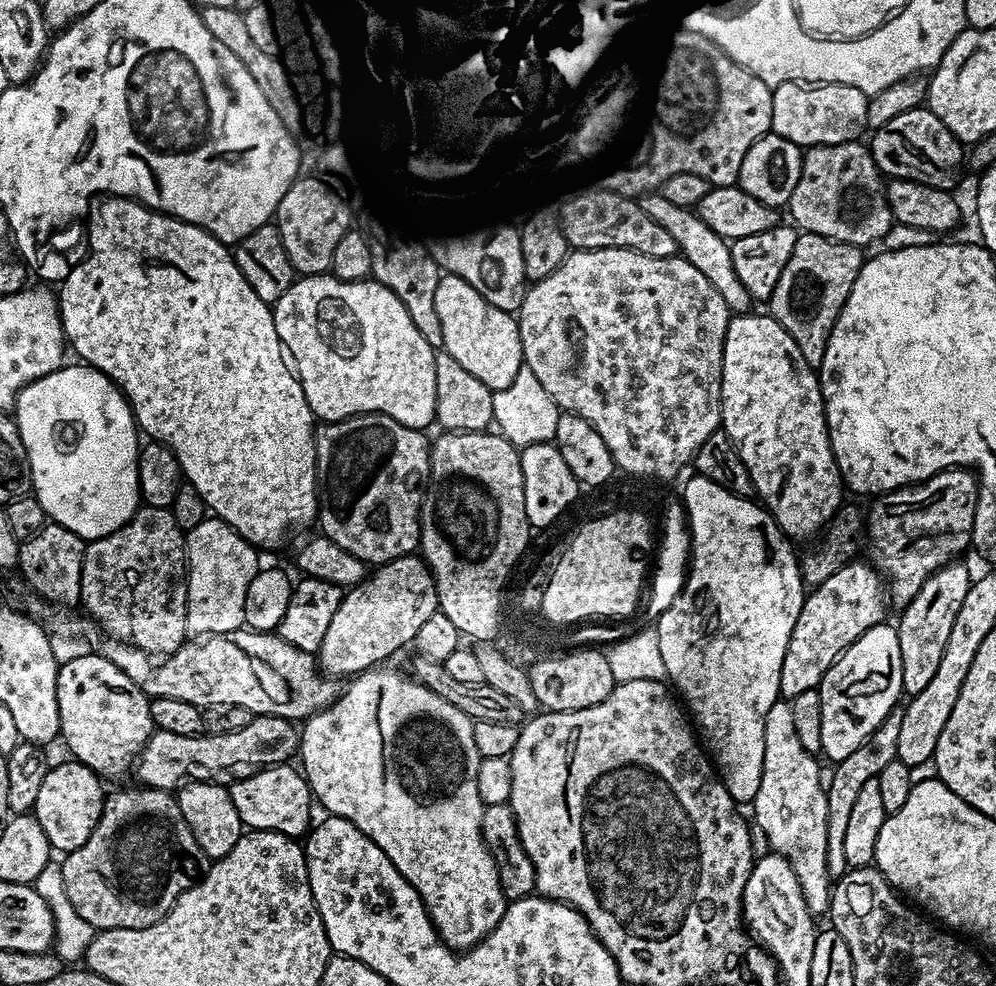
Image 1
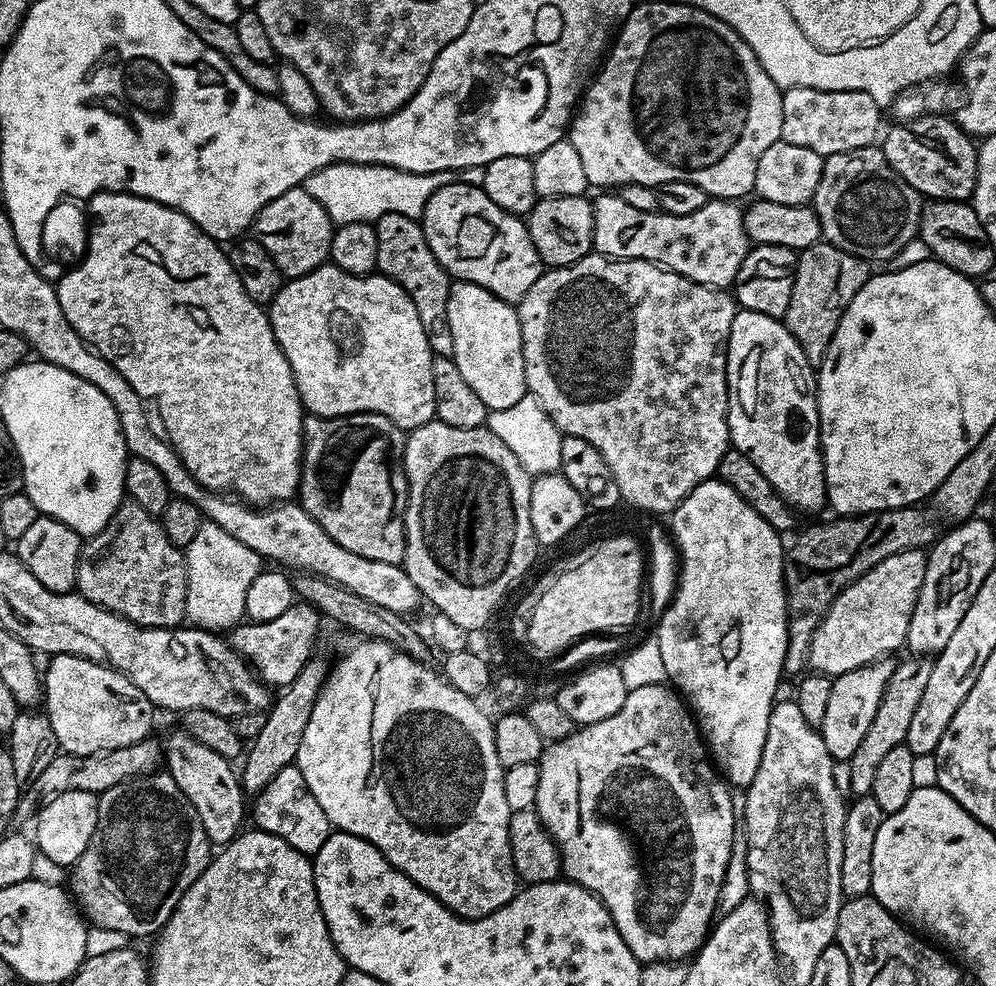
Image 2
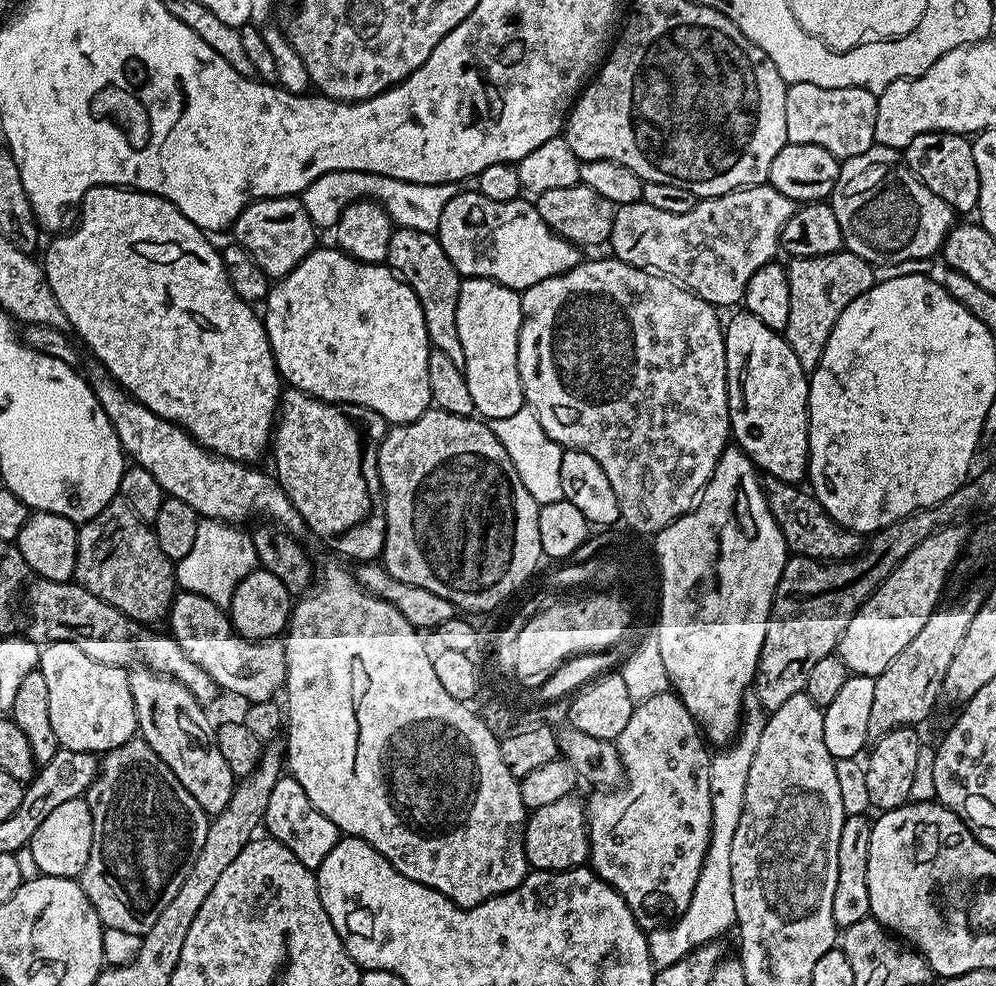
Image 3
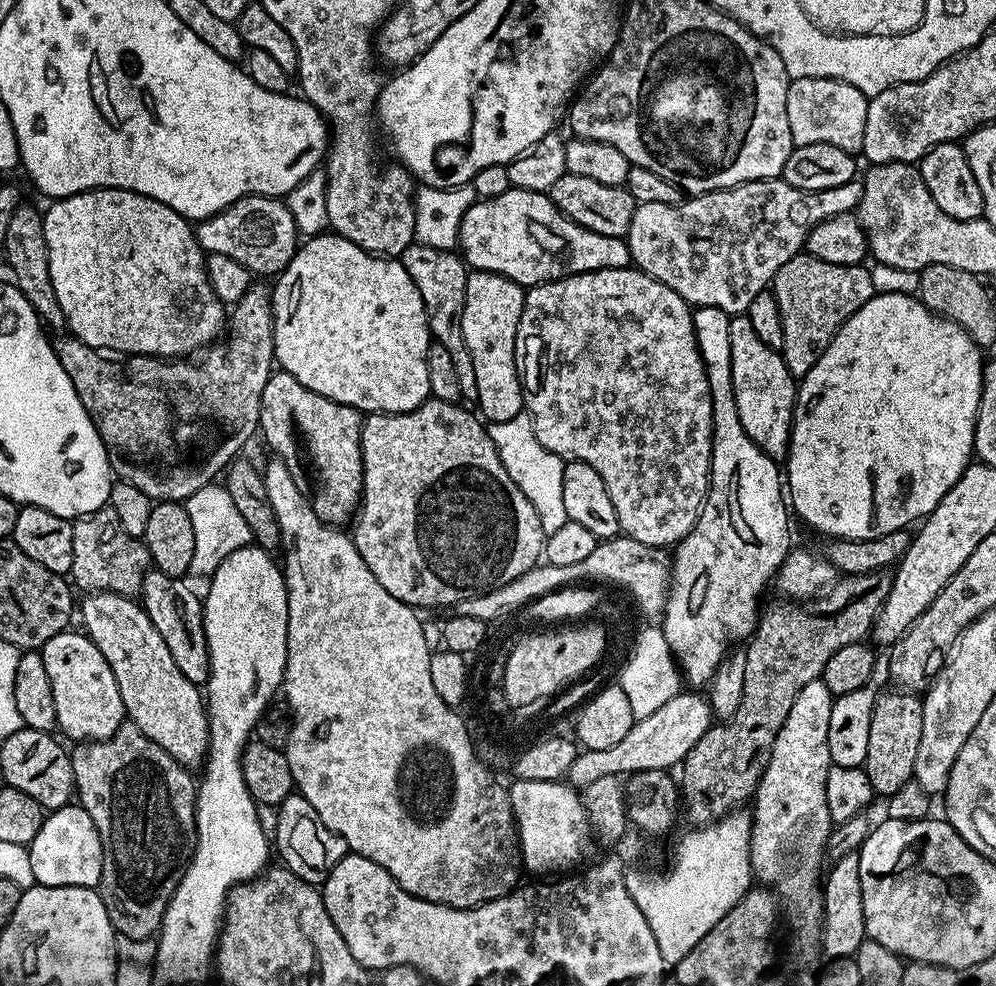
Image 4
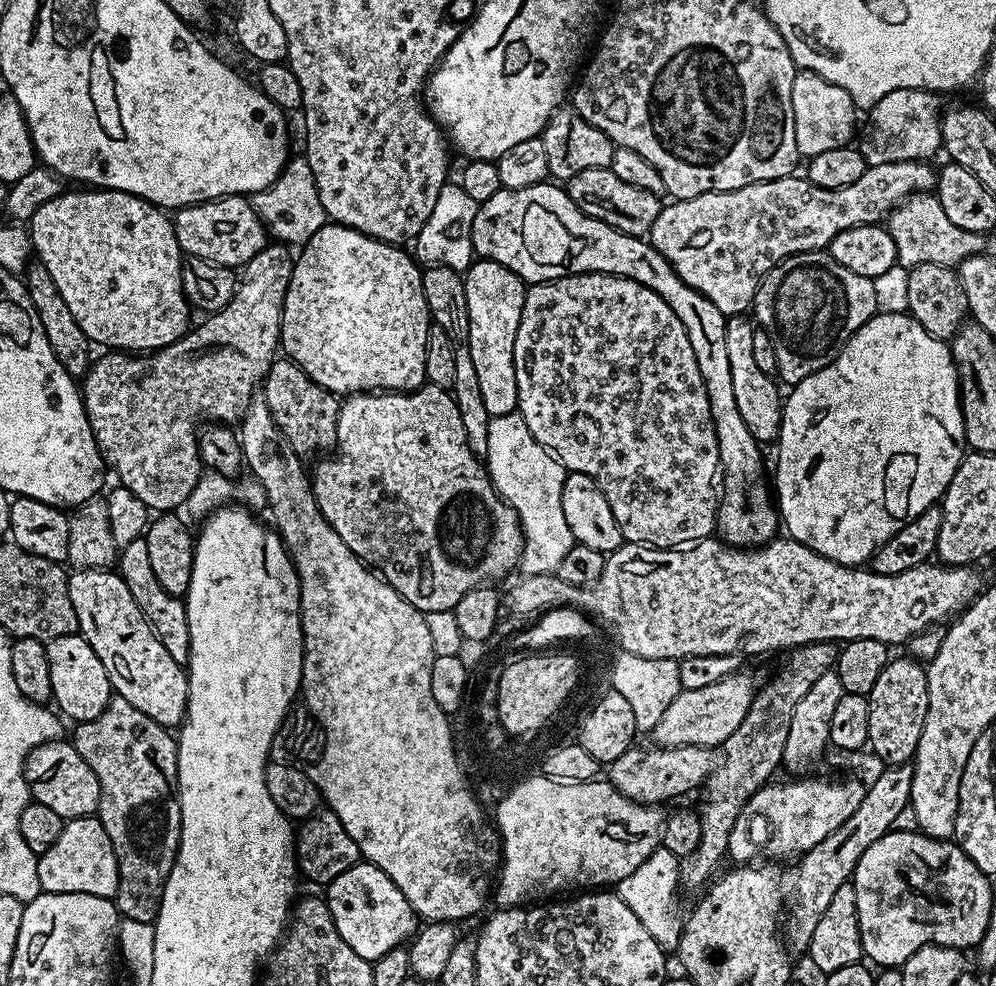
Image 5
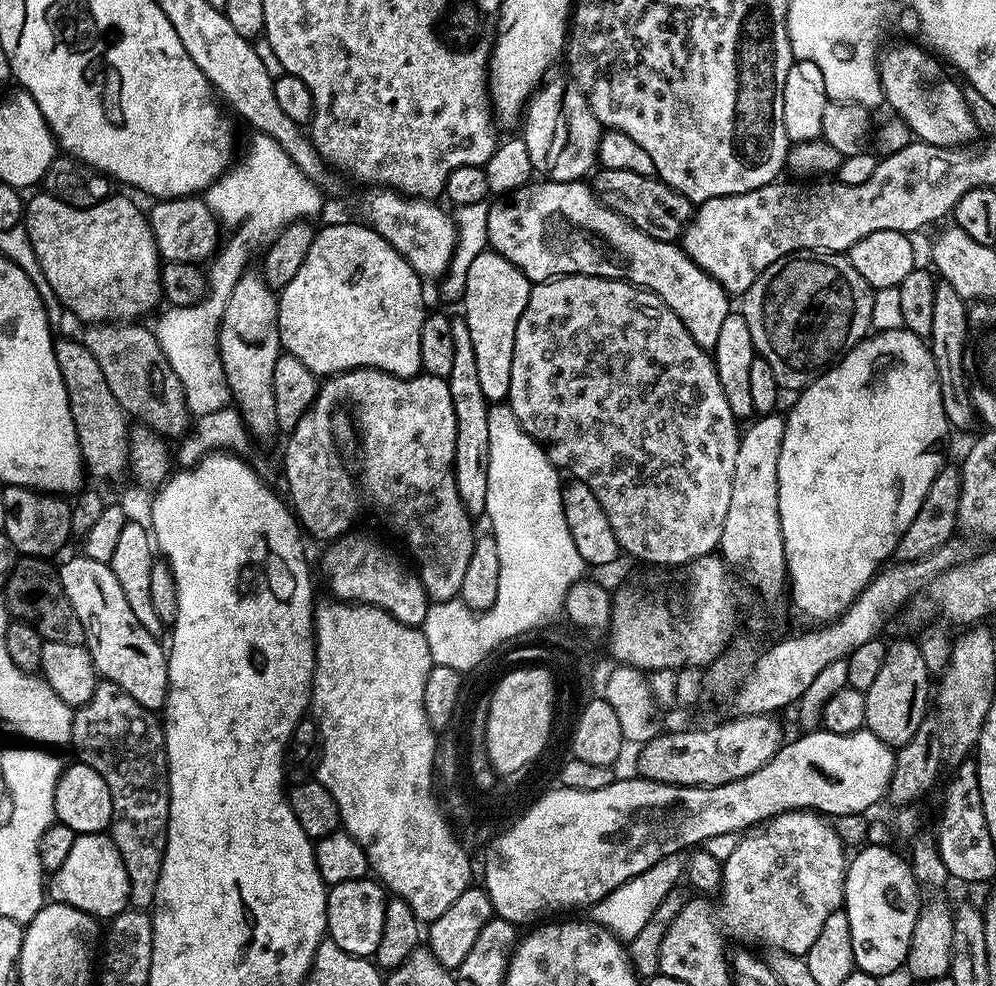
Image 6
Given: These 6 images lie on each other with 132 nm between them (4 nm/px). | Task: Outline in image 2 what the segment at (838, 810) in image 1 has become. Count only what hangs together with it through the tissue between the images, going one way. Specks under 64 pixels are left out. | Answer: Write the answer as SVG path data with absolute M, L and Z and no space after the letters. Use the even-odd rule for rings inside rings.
M912 654L907 658L909 660L904 660L901 664L897 663L893 667L890 682L886 682L886 690L882 694L882 702L878 702L874 722L870 722L870 730L866 730L858 750L854 750L854 754L847 760L850 768L847 791L853 797L867 796L871 793L879 764L889 750L894 750L894 746L904 743L906 730L910 730L910 722L914 719L918 702L922 699L922 694L928 685L932 660L919 654Z

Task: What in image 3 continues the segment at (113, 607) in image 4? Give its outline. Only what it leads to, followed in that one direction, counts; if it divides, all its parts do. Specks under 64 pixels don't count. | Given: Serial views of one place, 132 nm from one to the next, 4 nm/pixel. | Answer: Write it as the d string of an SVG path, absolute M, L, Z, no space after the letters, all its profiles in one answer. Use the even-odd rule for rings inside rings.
M147 666L139 667L128 672L139 735L148 743L150 750L154 750L154 754L174 770L174 778L194 794L204 812L215 814L226 810L238 780L232 775L230 766L226 766L226 758L222 758L222 750L216 744L213 721L208 721L204 713L207 712L205 705L194 698L194 694L190 694L190 690L186 690L176 677L153 672Z

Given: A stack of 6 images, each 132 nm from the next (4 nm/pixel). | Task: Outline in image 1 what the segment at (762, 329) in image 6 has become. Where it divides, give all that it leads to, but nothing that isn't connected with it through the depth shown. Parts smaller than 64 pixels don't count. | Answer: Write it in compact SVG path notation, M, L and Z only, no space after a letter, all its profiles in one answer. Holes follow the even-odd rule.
M813 232L797 235L794 254L778 280L770 301L770 314L783 326L786 334L794 338L802 358L811 368L819 369L826 354L828 339L834 322L844 308L846 298L862 270L866 256L854 244L840 244Z

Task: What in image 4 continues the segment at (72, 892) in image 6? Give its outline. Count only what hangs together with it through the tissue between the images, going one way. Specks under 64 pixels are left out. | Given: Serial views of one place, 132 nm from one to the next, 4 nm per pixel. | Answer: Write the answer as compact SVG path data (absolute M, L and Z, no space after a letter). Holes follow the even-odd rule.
M69 802L63 808L49 811L42 822L42 830L34 834L26 848L26 859L30 862L32 879L42 886L78 886L96 888L102 878L102 838L94 818L86 814L79 803Z

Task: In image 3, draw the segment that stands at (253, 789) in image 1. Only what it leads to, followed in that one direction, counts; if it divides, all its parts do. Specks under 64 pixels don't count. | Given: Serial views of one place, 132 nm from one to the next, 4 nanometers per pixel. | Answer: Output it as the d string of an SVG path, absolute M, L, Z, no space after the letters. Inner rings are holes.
M281 774L278 782L274 782L263 827L268 828L267 835L271 839L282 842L282 846L286 846L286 850L290 850L290 854L294 854L298 862L313 870L319 868L326 854L330 854L330 850L334 850L334 846L342 838L340 829L334 826L334 822L330 822L330 818L326 818L326 814L316 809L310 798L306 798L306 790L302 790L302 786L291 774Z

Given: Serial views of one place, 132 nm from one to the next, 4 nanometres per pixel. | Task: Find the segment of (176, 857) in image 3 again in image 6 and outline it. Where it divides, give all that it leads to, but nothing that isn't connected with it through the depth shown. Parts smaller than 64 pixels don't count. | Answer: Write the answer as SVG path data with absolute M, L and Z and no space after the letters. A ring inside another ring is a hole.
M101 679L97 683L94 694L90 694L90 702L72 713L71 747L76 747L79 763L89 764L102 778L106 778L106 786L110 786L112 799L112 827L110 835L114 846L118 846L118 854L122 854L122 862L126 866L126 874L130 882L128 895L131 907L136 910L148 910L158 890L158 878L162 870L162 858L166 850L166 834L168 833L168 756L164 753L164 729L162 720L155 711L130 698L122 686Z

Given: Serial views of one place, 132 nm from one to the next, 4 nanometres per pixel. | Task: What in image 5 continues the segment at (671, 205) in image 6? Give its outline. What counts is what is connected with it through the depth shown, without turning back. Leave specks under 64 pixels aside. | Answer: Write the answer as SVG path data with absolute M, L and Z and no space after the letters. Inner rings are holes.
M611 168L578 170L578 174L567 180L566 191L582 214L590 214L590 218L598 218L598 222L606 222L606 226L614 226L614 230L622 234L641 238L651 233L654 218L658 218L662 207L661 197L650 194L650 190L622 182L622 178L618 178L618 174L614 174Z

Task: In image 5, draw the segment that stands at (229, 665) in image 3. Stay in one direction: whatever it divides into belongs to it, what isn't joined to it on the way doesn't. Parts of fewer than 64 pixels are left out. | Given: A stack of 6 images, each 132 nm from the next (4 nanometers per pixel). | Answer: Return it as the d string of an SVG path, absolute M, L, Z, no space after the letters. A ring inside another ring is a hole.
M144 539L130 542L130 546L119 549L118 571L126 586L130 586L130 594L134 594L134 602L138 602L146 622L154 630L158 642L162 642L166 654L170 654L174 662L182 666L187 665L190 652L188 605L181 597L171 596L158 582L158 578L154 578L154 569L150 567L150 554L146 554Z

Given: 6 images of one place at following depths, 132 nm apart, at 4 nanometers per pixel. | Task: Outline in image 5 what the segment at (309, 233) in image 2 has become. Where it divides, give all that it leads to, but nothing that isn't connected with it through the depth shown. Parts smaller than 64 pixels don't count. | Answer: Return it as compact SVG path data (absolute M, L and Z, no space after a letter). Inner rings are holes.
M223 196L221 200L207 200L192 204L175 213L172 225L178 246L185 257L197 256L206 262L221 264L233 270L248 264L254 254L261 252L270 236L251 199L243 196Z

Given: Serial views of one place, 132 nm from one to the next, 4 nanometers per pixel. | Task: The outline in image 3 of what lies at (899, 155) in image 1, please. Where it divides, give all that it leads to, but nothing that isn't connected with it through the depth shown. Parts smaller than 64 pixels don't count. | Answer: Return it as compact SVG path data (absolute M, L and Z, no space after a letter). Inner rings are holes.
M931 132L918 134L914 142L903 149L904 162L910 171L923 182L942 202L951 206L953 213L977 211L980 202L978 166L974 166L972 140L959 132Z

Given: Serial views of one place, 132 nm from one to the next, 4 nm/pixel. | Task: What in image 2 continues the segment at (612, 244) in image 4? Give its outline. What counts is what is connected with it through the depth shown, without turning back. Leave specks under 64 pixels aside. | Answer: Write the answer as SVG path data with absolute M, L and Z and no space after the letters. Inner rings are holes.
M451 184L434 190L434 194L430 194L430 202L426 202L422 227L430 250L434 250L434 258L438 258L449 277L474 282L510 305L520 301L528 293L530 286L538 282L542 265L538 250L534 250L534 242L530 242L527 223L521 217L502 210L502 206L494 206L483 187L474 184Z

